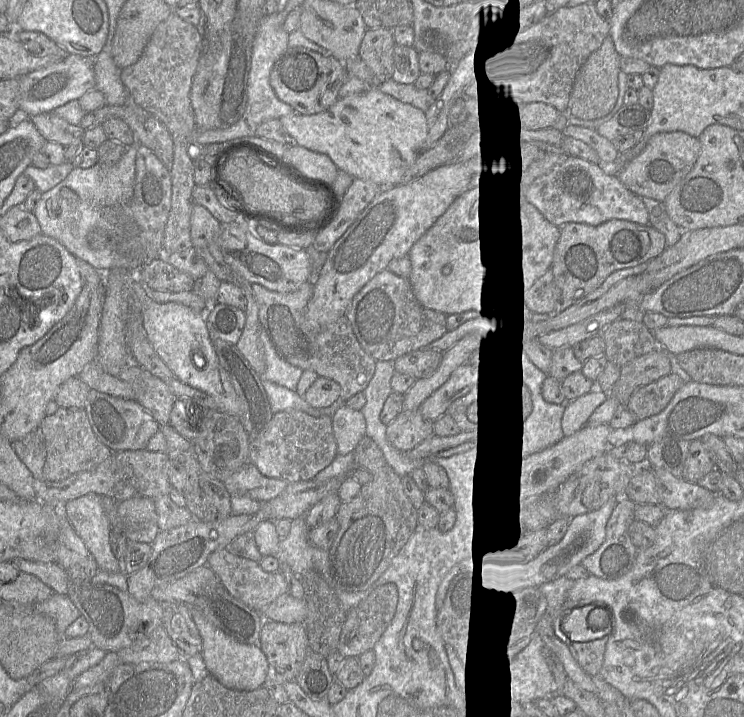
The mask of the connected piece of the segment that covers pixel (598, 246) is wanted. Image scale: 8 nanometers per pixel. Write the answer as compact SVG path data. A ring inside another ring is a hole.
M612 219L597 226L570 222L560 228L551 271L554 282L554 312L561 313L598 289L615 271L632 268L663 253L666 238L650 224L641 225L628 220Z

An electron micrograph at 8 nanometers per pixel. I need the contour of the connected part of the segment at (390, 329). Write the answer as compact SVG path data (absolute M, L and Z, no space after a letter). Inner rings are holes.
M388 269L377 273L352 299L345 317L363 350L376 361L393 362L407 353L427 347L446 332L444 313L423 307L416 300L408 278L395 275Z

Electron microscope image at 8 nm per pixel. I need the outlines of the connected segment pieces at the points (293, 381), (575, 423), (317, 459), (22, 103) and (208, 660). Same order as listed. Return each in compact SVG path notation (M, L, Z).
M259 321L259 338L263 345L266 368L262 380L269 380L287 389L295 391L303 370L282 360L274 349L270 338Z
M595 385L588 393L567 401L561 419L564 436L572 435L585 426L593 411L608 398L608 395L609 393Z
M288 409L274 414L268 430L259 438L250 440L249 463L265 477L296 483L313 480L336 455L332 417L314 417L300 410Z
M68 54L63 60L34 70L19 78L20 95L18 108L34 116L52 112L56 108L78 100L84 93L96 87L93 59Z
M189 606L189 611L202 638L201 655L209 674L224 687L233 690L253 691L263 687L267 676L268 662L260 647L237 642L211 624L196 608Z

